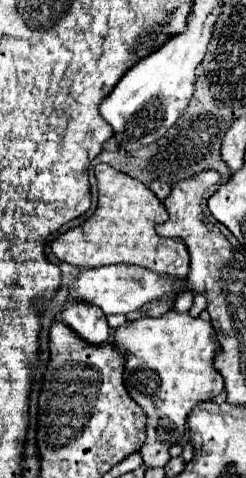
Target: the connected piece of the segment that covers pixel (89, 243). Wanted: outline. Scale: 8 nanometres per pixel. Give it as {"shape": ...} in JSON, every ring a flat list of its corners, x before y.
{"shape":[[98,163,94,167,96,179,98,179,98,207,90,219,86,219,82,225,68,229,60,237,52,241,52,251,60,261,78,265,78,267,102,267,102,265,112,265,112,263,132,263,132,265,142,265,148,269,156,269,158,273,166,273,178,279,184,279,188,275,188,253,186,253,186,243,178,239,168,239,168,237,158,237,156,225,164,223,168,219,164,203,138,179,128,177,126,173,106,165]]}

